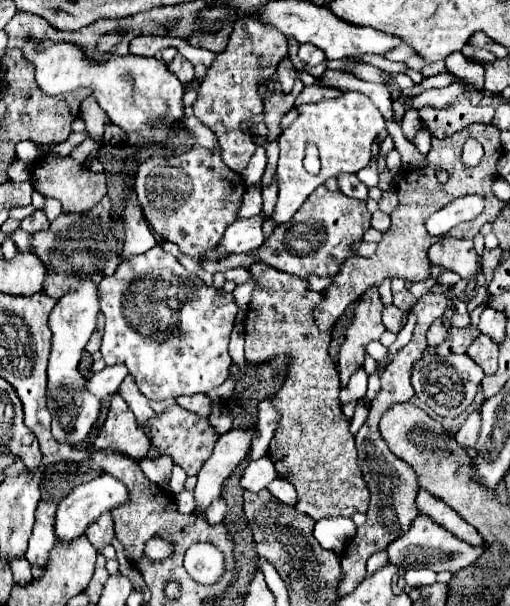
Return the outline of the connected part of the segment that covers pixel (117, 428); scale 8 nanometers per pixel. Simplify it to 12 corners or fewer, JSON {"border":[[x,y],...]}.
{"border":[[116,393],[94,441],[140,461],[148,437]]}

